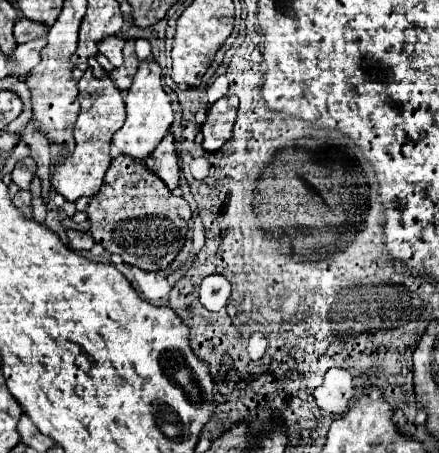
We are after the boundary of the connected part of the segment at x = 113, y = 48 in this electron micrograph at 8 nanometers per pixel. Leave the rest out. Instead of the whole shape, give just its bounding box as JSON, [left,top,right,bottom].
[99,36,125,68]

